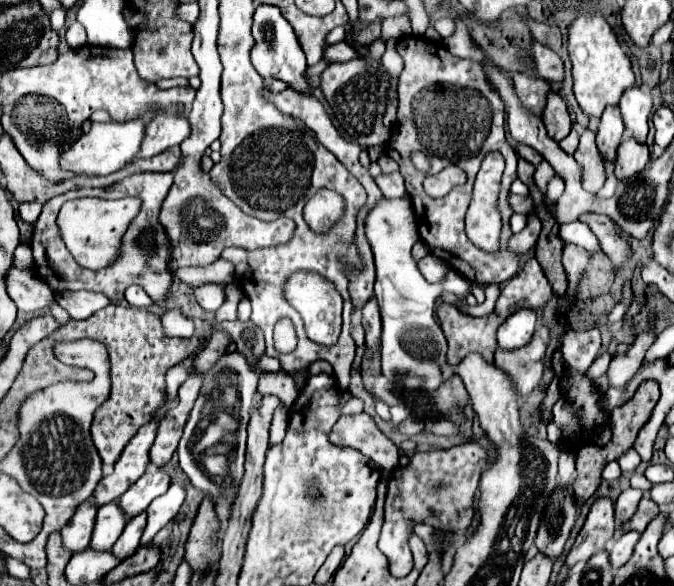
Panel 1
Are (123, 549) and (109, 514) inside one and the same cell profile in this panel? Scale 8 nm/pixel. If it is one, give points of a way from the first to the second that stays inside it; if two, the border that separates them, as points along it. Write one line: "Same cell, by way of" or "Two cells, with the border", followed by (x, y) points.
Two cells, with the border (111, 551), (113, 544), (117, 542), (119, 536), (121, 536), (121, 534), (123, 533), (126, 523), (128, 522), (128, 519)

